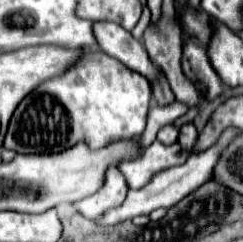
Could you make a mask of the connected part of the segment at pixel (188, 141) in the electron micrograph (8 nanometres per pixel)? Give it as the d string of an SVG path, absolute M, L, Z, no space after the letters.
M188 123L188 125L182 125L182 127L180 127L178 143L180 143L182 151L192 153L192 151L194 151L194 145L196 145L196 139L198 139L198 131L194 129L194 125L192 125L192 123Z

